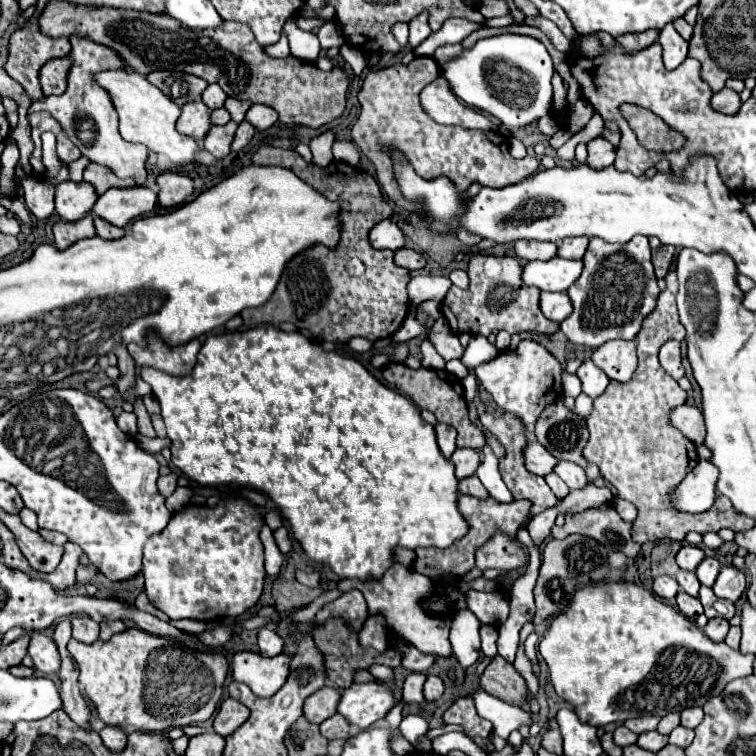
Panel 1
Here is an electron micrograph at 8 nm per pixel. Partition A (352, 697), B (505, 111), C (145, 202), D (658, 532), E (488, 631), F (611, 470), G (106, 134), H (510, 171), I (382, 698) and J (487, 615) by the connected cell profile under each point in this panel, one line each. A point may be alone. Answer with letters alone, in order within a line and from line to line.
A I
B
C
D F
E
G
H
J

